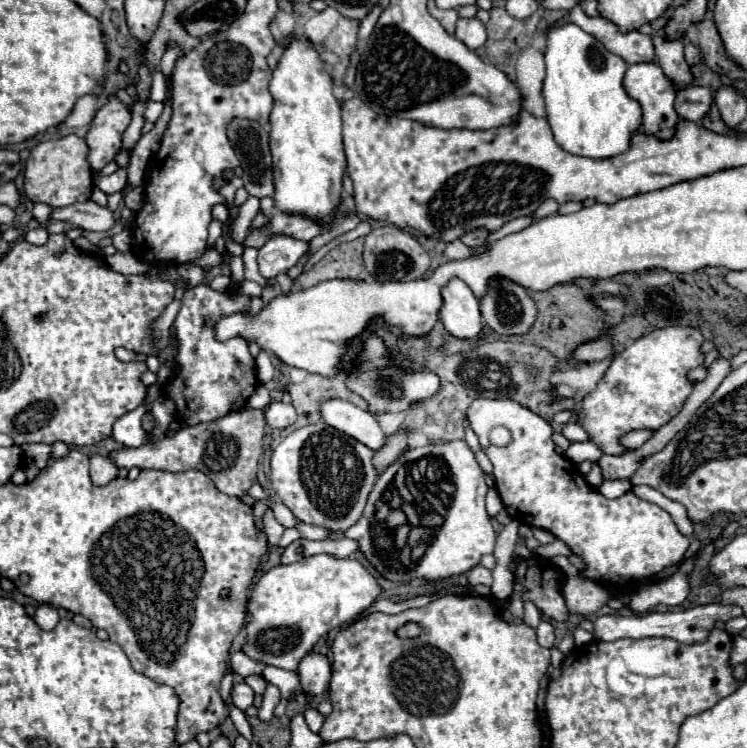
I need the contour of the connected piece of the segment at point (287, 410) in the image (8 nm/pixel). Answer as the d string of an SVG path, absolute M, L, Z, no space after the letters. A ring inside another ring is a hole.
M272 402L266 410L264 410L264 418L266 424L270 428L286 428L292 426L296 422L296 410L292 404L284 404L284 402Z

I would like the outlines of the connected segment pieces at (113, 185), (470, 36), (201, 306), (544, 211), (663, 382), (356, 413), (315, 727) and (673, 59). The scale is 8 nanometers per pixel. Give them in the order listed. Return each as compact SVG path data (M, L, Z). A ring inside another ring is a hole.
M120 168L120 170L114 172L114 174L98 176L98 178L96 178L96 188L100 188L104 194L114 194L114 192L122 190L122 188L128 184L126 174L128 174L128 170L126 170L126 168Z
M460 18L456 24L456 38L468 48L480 48L486 42L486 28L478 18Z
M204 284L186 290L182 308L174 320L180 342L176 356L178 370L164 388L164 394L176 402L176 414L184 424L192 426L200 422L212 422L230 412L236 412L246 406L250 394L256 390L256 364L248 352L248 344L244 344L244 340L218 342L212 336L212 320L216 320L216 316L224 316L224 312L240 312L240 308L248 308L248 304L250 298L246 296L214 292Z
M544 200L544 204L540 204L540 208L534 212L534 218L544 218L544 216L552 216L556 214L558 204L556 200Z
M666 326L656 328L618 352L596 390L582 398L578 422L590 434L590 440L604 454L620 456L628 452L620 444L624 434L632 430L658 430L670 422L694 388L688 372L704 364L704 354L700 352L702 342L704 336L698 328Z
M342 398L324 400L320 404L320 416L328 426L356 438L358 442L366 444L372 450L382 448L386 442L386 434L382 432L376 418L368 410L358 408L348 400Z
M308 708L304 712L304 720L306 720L306 724L308 724L308 728L312 732L318 732L322 728L322 724L324 724L324 716L318 710L314 710L314 708Z
M654 36L656 60L664 74L676 84L676 88L684 88L692 84L690 66L684 60L684 42L682 40L668 40L666 36Z

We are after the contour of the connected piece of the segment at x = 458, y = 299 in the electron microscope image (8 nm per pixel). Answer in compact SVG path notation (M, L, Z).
M450 278L450 282L442 288L440 320L456 338L474 338L482 330L478 300L460 278Z

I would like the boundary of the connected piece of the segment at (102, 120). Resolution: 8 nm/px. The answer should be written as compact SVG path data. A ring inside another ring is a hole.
M112 96L106 106L96 112L96 118L88 130L86 144L90 148L88 162L94 172L100 172L108 162L116 158L122 148L122 134L130 124L130 110Z

